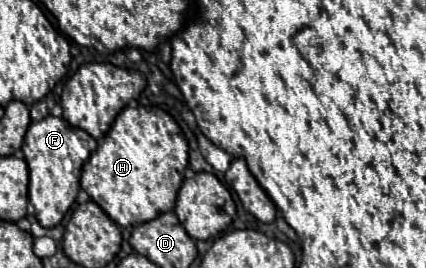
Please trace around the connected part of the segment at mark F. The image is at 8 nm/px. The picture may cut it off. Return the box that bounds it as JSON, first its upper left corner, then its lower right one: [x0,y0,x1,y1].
[21,115,97,227]

